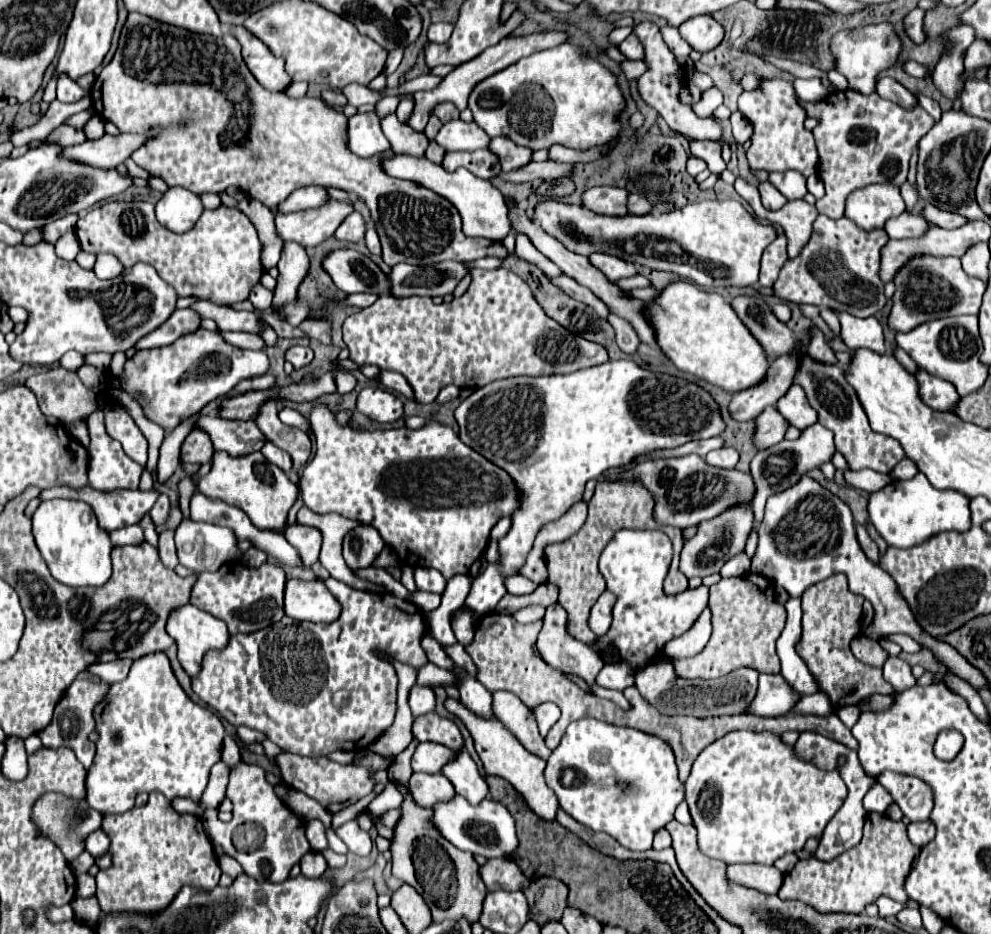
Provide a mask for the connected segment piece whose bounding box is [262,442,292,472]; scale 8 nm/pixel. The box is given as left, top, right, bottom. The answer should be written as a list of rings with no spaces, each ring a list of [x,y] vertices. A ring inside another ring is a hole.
[[[266,442],[266,444],[264,444],[264,450],[262,450],[262,454],[264,454],[264,458],[266,458],[268,462],[276,464],[280,470],[284,470],[284,472],[290,472],[290,468],[292,468],[292,460],[290,460],[288,452],[284,452],[284,450],[276,448],[274,444]]]

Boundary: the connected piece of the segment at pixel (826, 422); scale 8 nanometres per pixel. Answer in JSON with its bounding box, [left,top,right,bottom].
[794,352,904,472]

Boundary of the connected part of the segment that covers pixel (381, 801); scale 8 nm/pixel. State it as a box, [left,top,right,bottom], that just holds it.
[368,774,402,816]

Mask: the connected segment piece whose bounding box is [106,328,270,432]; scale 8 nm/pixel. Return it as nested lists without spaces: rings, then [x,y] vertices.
[[[198,328],[196,332],[180,336],[170,346],[136,350],[136,354],[126,360],[122,376],[112,374],[106,380],[106,404],[116,404],[108,390],[124,390],[142,406],[148,420],[170,432],[210,400],[228,394],[240,380],[262,376],[268,368],[270,360],[264,350],[242,350],[224,342],[220,330],[210,332]]]

